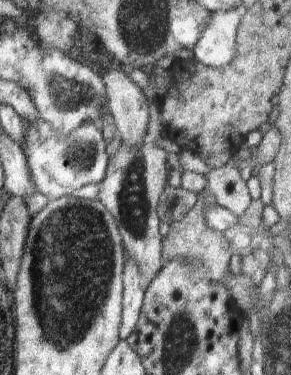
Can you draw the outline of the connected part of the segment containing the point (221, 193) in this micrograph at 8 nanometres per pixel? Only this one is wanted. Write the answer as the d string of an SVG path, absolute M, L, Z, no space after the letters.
M226 164L212 169L206 176L207 189L215 196L216 204L241 217L253 201L240 177L240 171Z

